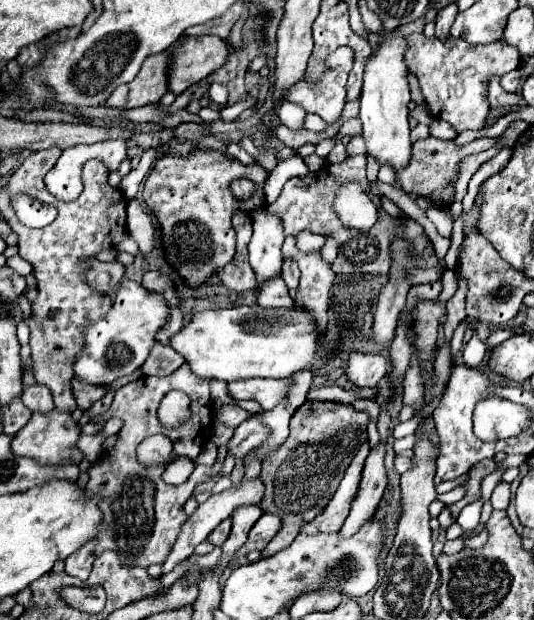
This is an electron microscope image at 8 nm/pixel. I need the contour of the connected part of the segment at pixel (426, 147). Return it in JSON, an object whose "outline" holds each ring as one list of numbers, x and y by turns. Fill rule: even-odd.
{"outline":[[427,137,427,139,419,139,413,143,411,147,411,159,409,165,401,171,397,171,397,181,395,185,399,189,403,189,405,193,413,193,417,197,427,197,431,199,435,205,449,205,453,199,453,191,451,191,451,181,457,177,457,165,463,157,471,155,471,153,479,153,485,149,495,147,501,141,501,137,483,137,483,139,475,139,463,147,453,145,453,141,441,141,435,137]]}

